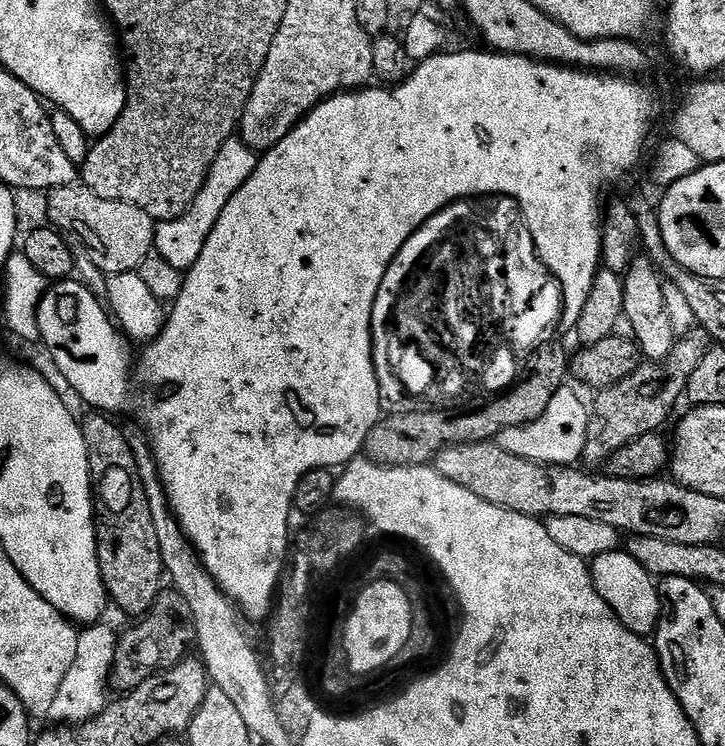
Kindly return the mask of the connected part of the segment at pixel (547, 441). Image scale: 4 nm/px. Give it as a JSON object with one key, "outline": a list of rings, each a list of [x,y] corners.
{"outline":[[[572,386],[559,388],[546,406],[546,414],[526,426],[502,430],[494,443],[518,458],[532,460],[545,466],[576,466],[581,463],[586,446],[590,411],[578,402]]]}

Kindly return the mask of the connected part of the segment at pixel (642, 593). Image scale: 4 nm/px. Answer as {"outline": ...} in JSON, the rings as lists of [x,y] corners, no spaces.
{"outline":[[[626,550],[607,552],[591,559],[589,572],[599,596],[632,633],[649,637],[663,616],[663,601],[655,579]]]}

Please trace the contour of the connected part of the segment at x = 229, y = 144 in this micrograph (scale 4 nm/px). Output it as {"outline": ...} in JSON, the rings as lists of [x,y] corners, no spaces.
{"outline":[[[239,139],[227,140],[222,150],[218,150],[218,158],[214,158],[202,190],[196,195],[192,205],[184,211],[184,215],[178,220],[157,223],[154,248],[162,254],[162,258],[166,258],[166,262],[170,262],[170,266],[187,270],[194,266],[194,262],[198,262],[198,254],[202,254],[202,246],[206,246],[206,238],[210,238],[210,230],[214,230],[218,218],[222,218],[222,210],[226,210],[226,202],[230,202],[230,198],[234,198],[234,194],[242,190],[250,174],[254,174],[257,159],[257,153]]]}

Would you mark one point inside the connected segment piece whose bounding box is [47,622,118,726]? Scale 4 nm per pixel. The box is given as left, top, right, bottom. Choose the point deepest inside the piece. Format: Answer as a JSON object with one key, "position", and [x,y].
{"position":[82,695]}

